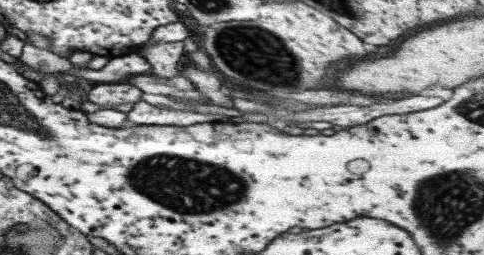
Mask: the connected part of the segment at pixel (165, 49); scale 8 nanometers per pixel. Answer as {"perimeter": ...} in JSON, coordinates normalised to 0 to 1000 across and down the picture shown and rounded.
{"perimeter":[[[376,161],[320,173],[300,165],[285,188],[287,216],[312,255],[310,286],[316,298],[351,310],[368,298],[364,243],[372,231],[372,216],[380,208],[376,180]]]}

